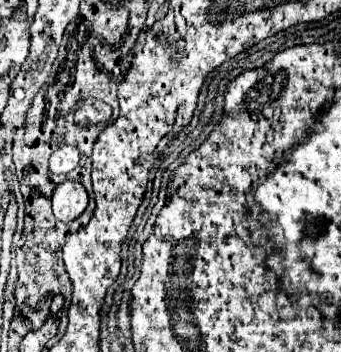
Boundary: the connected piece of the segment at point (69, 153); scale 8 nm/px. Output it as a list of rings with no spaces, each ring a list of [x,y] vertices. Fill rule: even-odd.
[[[58,147],[52,155],[50,155],[50,171],[52,173],[70,173],[76,165],[78,165],[78,157],[80,151],[76,147]]]

